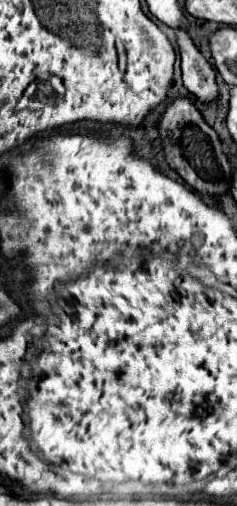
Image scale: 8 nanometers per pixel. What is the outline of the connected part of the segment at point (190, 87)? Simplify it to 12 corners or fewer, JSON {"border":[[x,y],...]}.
{"border":[[176,30],[186,90],[210,104],[218,98],[216,72],[190,36]]}

